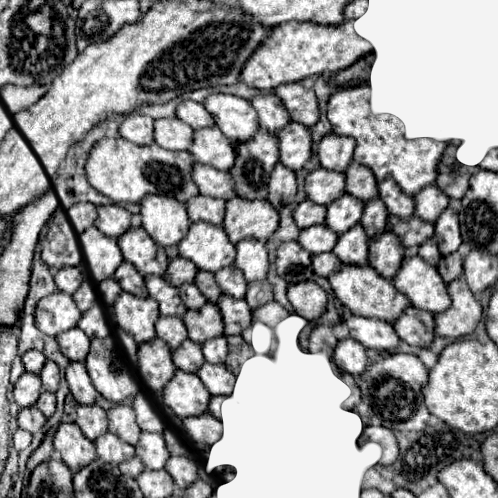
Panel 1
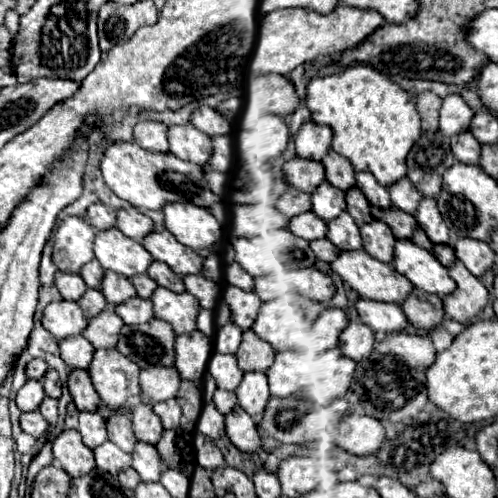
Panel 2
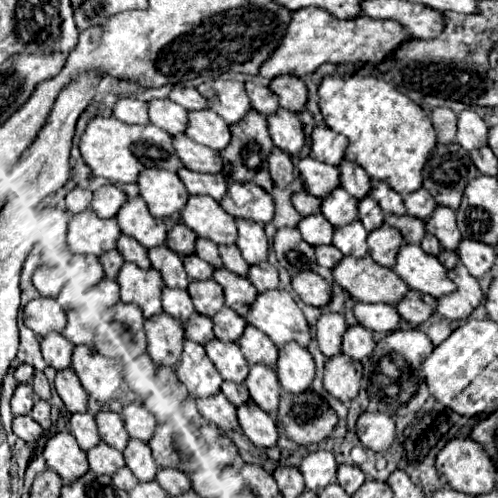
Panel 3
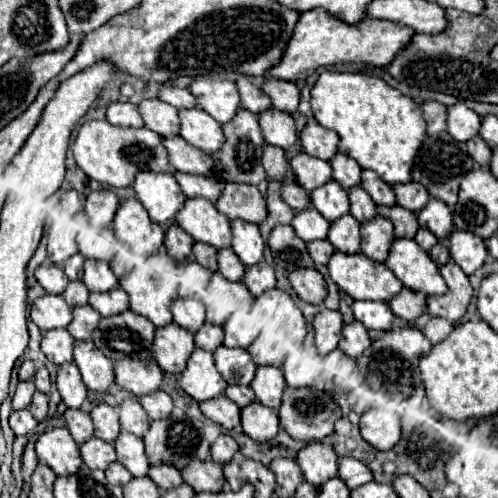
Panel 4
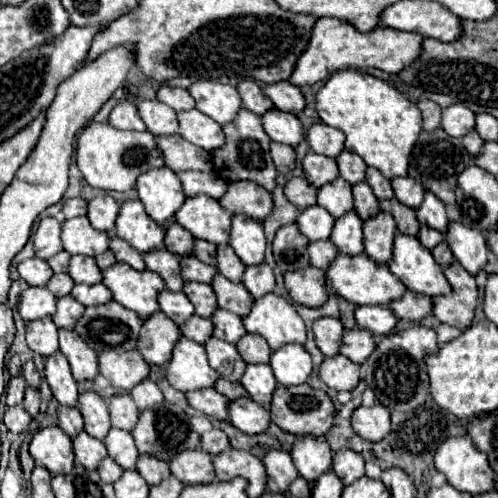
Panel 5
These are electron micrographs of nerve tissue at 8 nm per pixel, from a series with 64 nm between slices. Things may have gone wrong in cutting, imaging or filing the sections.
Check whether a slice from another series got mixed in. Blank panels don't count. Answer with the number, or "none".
none

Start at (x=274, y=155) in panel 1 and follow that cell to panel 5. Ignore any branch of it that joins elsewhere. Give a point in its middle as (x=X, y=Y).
(x=246, y=158)

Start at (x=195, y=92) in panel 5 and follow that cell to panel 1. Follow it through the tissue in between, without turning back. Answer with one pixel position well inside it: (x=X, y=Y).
(x=237, y=121)

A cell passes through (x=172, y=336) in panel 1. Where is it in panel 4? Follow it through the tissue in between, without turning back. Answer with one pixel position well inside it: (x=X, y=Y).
(x=189, y=316)

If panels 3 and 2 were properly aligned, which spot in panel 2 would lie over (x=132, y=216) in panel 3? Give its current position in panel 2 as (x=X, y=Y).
(x=158, y=241)

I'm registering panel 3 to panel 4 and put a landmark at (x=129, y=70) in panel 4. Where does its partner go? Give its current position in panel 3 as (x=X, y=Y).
(x=133, y=68)

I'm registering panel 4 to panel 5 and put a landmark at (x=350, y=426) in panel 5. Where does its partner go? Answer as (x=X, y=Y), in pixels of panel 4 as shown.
(x=353, y=429)

